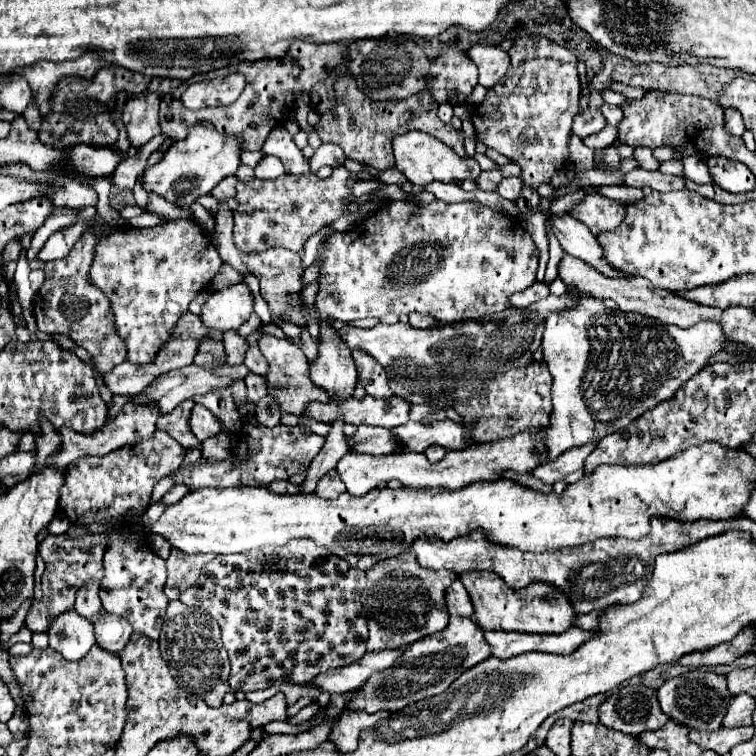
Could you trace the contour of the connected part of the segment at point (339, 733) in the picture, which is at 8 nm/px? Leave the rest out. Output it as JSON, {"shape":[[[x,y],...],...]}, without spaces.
{"shape":[[[344,710],[338,718],[336,726],[330,732],[328,742],[334,744],[334,748],[340,754],[354,752],[358,748],[358,738],[366,728],[372,728],[378,720],[382,720],[386,712],[368,714],[366,710]]]}

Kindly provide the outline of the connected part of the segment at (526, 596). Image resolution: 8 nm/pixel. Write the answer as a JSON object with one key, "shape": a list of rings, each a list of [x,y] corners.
{"shape":[[[487,571],[464,572],[460,574],[460,582],[472,598],[474,620],[484,630],[560,634],[576,624],[576,612],[572,602],[566,596],[560,596],[560,592],[546,582],[532,582],[522,590],[514,590],[497,574]]]}

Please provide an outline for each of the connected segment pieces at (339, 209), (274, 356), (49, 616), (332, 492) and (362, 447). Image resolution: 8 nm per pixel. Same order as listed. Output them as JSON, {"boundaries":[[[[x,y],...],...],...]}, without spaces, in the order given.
{"boundaries":[[[[336,166],[332,176],[320,180],[316,174],[292,176],[284,174],[276,180],[250,180],[236,184],[238,210],[234,212],[234,244],[242,252],[264,252],[268,248],[286,248],[300,252],[306,240],[332,224],[344,214],[346,198],[360,178],[344,166]]],[[[262,336],[258,342],[260,342],[260,352],[268,362],[268,374],[266,374],[268,394],[276,400],[280,414],[302,416],[306,414],[306,408],[310,402],[330,402],[328,392],[310,380],[308,360],[298,346],[274,336]]],[[[64,534],[48,536],[40,544],[40,556],[46,562],[46,570],[42,574],[44,598],[42,602],[32,602],[30,612],[26,616],[26,626],[32,632],[46,632],[56,616],[74,608],[76,592],[86,580],[104,576],[104,568],[102,568],[104,548],[106,548],[106,540],[102,534],[86,534],[84,538],[78,538],[78,540],[68,540]]],[[[330,470],[326,476],[322,476],[322,480],[318,482],[318,488],[316,488],[316,494],[318,496],[326,496],[326,498],[336,498],[342,492],[346,492],[346,486],[340,480],[336,470]]],[[[358,426],[354,438],[348,438],[348,444],[354,444],[354,452],[360,454],[390,454],[396,450],[402,450],[404,444],[398,442],[398,438],[388,428],[378,426]]]]}

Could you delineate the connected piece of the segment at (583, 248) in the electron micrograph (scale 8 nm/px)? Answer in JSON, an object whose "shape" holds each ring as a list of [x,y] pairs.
{"shape":[[[564,214],[562,218],[552,218],[552,230],[566,254],[580,258],[582,262],[590,264],[594,270],[598,270],[600,274],[604,274],[608,278],[610,276],[612,278],[630,278],[630,274],[624,274],[624,272],[616,270],[614,266],[606,264],[602,246],[598,244],[596,236],[580,220],[570,218],[568,214]]]}

